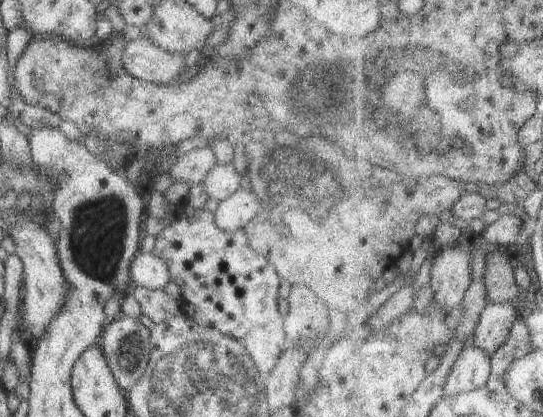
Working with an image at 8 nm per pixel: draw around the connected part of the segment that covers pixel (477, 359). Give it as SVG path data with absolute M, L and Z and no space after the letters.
M468 344L455 362L445 386L445 398L485 388L493 372L493 357L475 344Z

